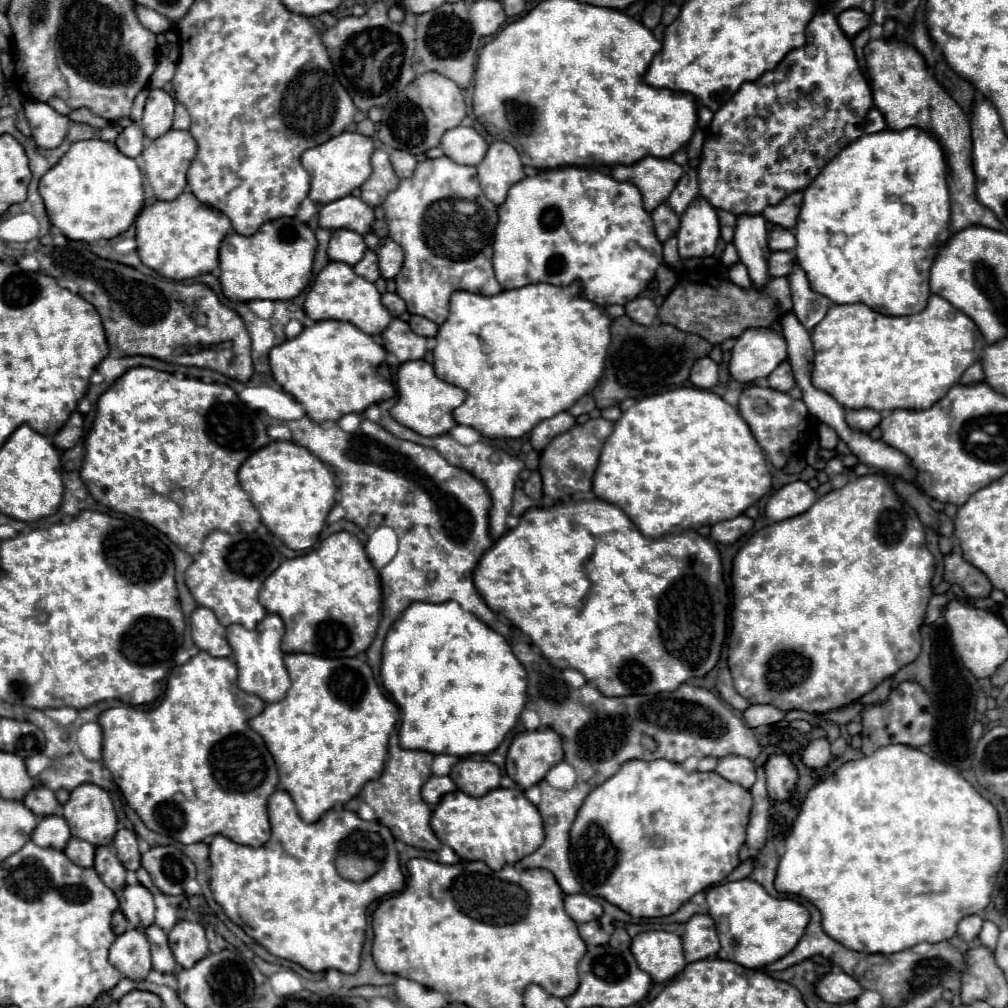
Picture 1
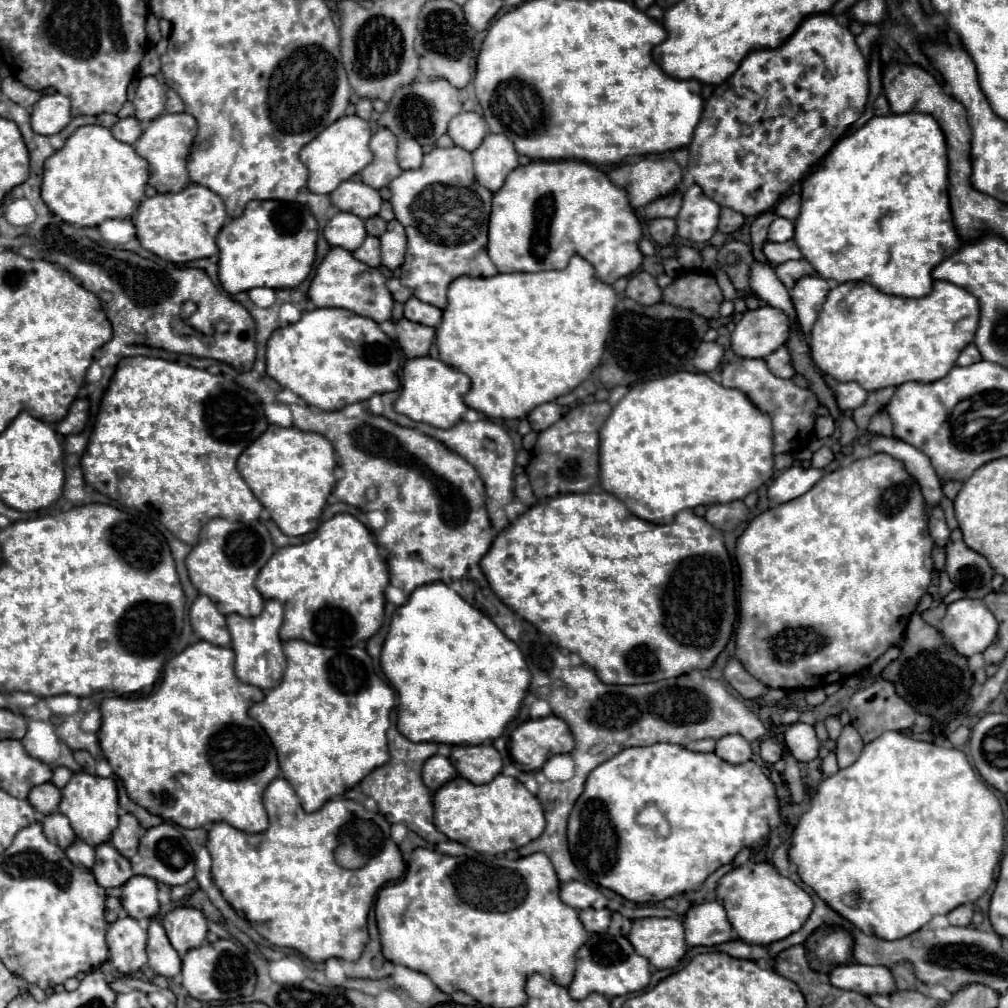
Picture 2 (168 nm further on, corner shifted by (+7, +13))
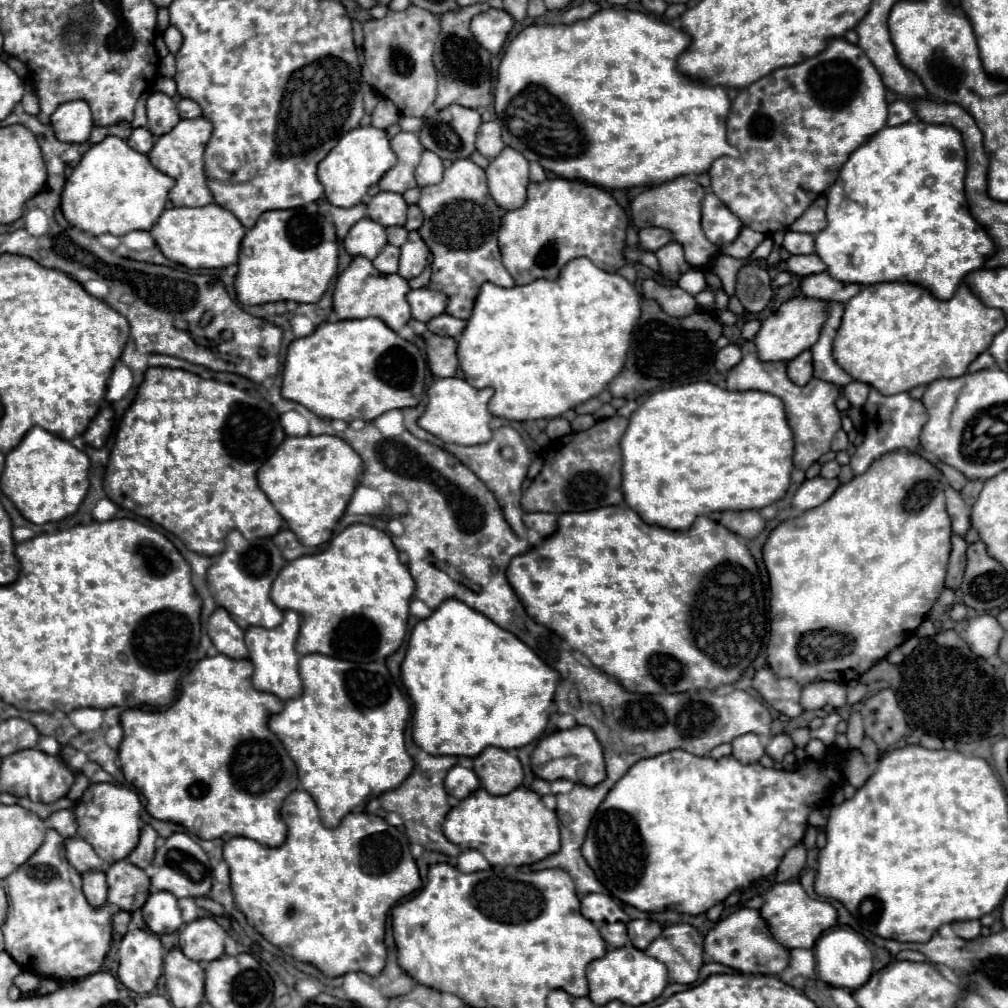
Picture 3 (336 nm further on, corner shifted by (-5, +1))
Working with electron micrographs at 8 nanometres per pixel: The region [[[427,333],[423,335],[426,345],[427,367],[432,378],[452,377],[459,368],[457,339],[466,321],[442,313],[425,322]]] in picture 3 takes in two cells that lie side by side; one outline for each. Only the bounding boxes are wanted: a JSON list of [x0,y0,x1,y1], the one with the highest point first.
[[425,313,466,339],[425,333,459,378]]

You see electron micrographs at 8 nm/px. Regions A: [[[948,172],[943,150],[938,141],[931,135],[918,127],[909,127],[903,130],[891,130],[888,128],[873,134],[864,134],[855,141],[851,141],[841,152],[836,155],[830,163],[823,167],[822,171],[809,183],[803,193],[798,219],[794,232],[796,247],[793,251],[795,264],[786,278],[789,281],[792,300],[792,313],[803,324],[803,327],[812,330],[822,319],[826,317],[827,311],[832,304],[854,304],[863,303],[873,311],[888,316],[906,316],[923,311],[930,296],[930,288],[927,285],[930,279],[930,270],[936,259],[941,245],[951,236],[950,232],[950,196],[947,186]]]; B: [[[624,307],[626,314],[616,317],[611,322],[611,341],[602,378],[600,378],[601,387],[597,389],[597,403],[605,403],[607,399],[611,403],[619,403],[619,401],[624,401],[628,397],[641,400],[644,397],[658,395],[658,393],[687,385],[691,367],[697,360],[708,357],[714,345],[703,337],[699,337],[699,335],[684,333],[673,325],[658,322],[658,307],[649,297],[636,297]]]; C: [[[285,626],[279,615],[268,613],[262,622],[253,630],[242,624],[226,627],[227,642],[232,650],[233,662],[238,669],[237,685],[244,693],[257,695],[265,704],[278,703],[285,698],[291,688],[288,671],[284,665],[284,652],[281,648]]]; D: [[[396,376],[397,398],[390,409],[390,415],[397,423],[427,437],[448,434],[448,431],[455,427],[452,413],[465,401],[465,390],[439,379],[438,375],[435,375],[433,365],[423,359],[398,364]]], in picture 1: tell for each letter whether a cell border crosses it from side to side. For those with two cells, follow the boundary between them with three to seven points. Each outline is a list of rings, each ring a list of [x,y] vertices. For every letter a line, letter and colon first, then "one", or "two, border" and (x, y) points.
A: two, border (795, 263), (804, 273), (809, 285), (816, 292), (825, 295), (831, 304)
B: two, border (625, 314), (634, 322), (643, 325), (649, 325), (656, 321)
C: one
D: one

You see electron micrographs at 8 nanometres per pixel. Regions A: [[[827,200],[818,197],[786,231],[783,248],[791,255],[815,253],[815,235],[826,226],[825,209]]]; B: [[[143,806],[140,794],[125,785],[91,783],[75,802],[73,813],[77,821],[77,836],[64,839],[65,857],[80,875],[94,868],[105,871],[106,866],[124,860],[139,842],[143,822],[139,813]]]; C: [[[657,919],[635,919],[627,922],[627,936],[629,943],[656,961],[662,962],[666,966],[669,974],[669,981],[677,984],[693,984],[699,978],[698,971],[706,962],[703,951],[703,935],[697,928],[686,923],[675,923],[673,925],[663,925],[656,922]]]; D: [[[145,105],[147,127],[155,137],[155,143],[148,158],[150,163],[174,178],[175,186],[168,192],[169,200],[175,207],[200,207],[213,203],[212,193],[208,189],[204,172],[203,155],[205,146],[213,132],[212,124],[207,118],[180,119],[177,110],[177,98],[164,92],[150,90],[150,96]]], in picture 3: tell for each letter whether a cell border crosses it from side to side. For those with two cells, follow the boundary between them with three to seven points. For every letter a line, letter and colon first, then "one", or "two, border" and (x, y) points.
A: two, border (788, 229), (801, 231), (814, 235)
B: two, border (77, 836), (82, 837), (106, 865)
C: two, border (664, 925), (659, 934), (644, 950)
D: two, border (180, 121), (166, 133), (155, 137)

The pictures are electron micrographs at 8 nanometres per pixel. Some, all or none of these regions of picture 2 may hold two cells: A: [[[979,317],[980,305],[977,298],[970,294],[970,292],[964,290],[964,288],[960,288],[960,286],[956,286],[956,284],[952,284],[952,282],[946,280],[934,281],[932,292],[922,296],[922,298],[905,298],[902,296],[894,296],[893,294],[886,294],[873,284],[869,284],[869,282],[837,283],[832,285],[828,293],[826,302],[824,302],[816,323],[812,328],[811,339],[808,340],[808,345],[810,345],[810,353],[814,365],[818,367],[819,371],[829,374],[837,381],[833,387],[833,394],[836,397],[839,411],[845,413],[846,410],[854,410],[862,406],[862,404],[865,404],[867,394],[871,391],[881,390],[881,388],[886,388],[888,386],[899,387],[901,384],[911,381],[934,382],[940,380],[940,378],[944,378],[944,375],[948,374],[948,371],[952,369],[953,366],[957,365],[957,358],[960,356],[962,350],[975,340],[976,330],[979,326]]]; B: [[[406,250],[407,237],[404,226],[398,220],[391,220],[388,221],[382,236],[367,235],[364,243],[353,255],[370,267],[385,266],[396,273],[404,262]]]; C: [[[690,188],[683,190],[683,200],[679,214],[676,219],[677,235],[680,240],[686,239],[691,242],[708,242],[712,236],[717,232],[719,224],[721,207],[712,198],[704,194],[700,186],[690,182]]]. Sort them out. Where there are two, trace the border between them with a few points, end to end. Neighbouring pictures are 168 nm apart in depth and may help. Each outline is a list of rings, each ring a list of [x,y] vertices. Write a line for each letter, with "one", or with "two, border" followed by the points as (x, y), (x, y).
A: two, border (837, 382), (856, 381), (868, 392)
B: two, border (379, 237), (380, 251), (381, 265)
C: one

